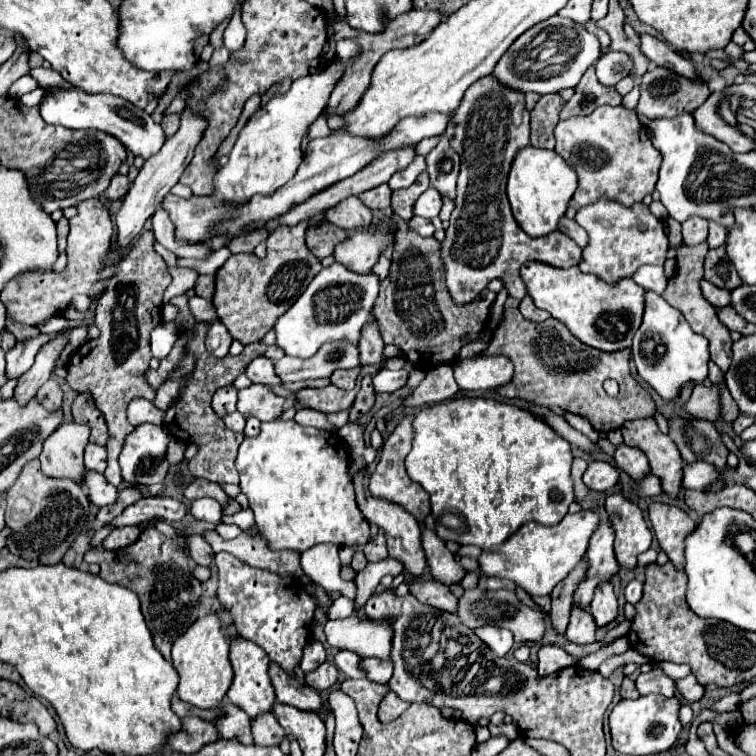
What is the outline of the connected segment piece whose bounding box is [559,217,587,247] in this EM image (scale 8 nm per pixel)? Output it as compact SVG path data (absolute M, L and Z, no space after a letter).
M567 217L559 219L559 231L563 231L565 235L569 235L571 239L575 239L575 243L579 247L585 247L587 245L587 233L585 233L585 229L577 221L567 219Z

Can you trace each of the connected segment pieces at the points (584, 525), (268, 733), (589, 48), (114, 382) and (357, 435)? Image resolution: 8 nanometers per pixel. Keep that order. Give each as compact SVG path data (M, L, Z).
M579 511L575 515L567 513L559 525L545 527L535 521L527 521L513 533L507 541L503 541L495 551L485 551L479 555L479 571L487 577L509 579L517 587L521 587L527 595L549 595L553 587L563 581L569 571L581 561L587 551L589 537L599 525L599 517L593 511Z
M267 711L265 715L251 719L251 733L257 745L279 745L283 737L283 729L279 727L277 719L273 717L273 713Z
M555 15L543 23L537 23L535 27L531 27L531 31L525 31L523 39L517 39L511 45L511 51L507 51L503 59L499 59L499 63L493 69L493 75L503 85L519 89L523 93L559 93L561 89L575 87L583 77L585 69L593 65L599 57L601 47L593 33L589 33L579 23L573 23L571 19Z
M145 231L123 255L107 291L99 297L95 317L99 337L81 345L67 363L65 381L69 387L75 391L91 391L97 409L105 415L109 427L109 459L119 457L125 435L133 431L133 425L127 421L129 401L135 397L145 397L149 401L155 399L155 391L147 385L143 373L147 371L151 359L149 333L161 323L161 299L169 283L171 273L163 257L155 251L153 231Z
M347 423L339 429L339 437L345 441L351 457L363 457L367 465L371 465L371 459L377 455L377 451L365 443L363 439L365 429L359 423Z

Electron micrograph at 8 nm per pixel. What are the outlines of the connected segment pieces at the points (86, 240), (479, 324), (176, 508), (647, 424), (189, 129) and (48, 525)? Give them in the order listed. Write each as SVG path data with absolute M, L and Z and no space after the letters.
M87 199L77 205L77 215L69 219L71 231L67 237L67 267L61 273L27 273L17 275L7 283L1 291L1 301L7 307L7 317L15 323L23 325L39 325L53 315L61 315L67 311L73 295L91 291L91 283L99 279L99 267L103 267L103 259L107 259L107 249L111 247L113 223L107 209L99 203L99 199Z
M393 215L395 223L395 245L393 245L393 263L389 269L389 275L381 281L381 291L379 299L375 303L375 319L381 331L381 337L385 343L397 345L409 363L415 363L415 367L421 369L433 369L437 363L445 361L455 361L457 353L461 349L461 335L469 335L469 341L477 339L477 333L483 329L483 323L487 321L489 315L489 305L497 297L493 291L481 291L471 303L465 303L459 307L451 299L451 293L447 291L445 285L445 271L443 271L443 261L441 261L441 243L435 237L421 237L415 235L413 231L407 231L407 223Z
M143 497L141 501L129 505L119 517L115 517L111 523L115 527L125 525L139 525L139 523L151 523L151 521L181 521L187 515L187 505L169 497Z
M631 419L623 423L621 433L627 445L637 447L647 455L651 473L655 473L661 479L663 491L671 499L675 499L681 491L683 469L677 445L665 433L659 431L655 419Z
M185 107L183 113L181 113L181 127L179 127L179 131L165 141L165 145L161 147L161 151L157 155L153 155L151 159L147 159L143 163L137 179L133 181L131 189L125 195L123 205L121 205L121 209L117 213L117 219L115 219L119 247L127 247L131 243L131 239L137 237L143 231L145 221L159 209L165 193L179 181L183 169L191 163L193 149L201 141L205 129L207 129L207 117L203 113L193 113L191 107Z
M33 459L5 493L5 521L13 531L7 539L7 547L11 553L25 559L39 559L43 565L55 565L85 529L87 515L89 501L83 489L71 483L71 479L51 479L43 475L39 459Z

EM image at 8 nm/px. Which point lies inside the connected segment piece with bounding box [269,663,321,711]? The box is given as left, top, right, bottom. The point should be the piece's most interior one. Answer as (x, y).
(288, 690)

